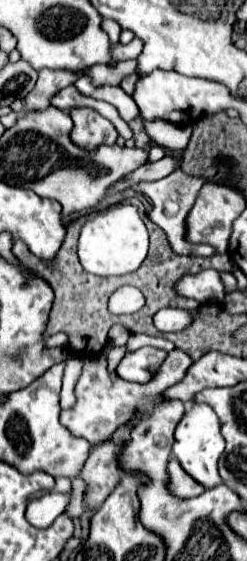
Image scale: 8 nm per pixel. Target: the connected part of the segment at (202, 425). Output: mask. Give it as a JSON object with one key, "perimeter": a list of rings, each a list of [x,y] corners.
{"perimeter":[[[188,403],[186,405],[186,415],[176,427],[176,443],[174,443],[174,457],[180,461],[182,469],[196,479],[196,483],[204,485],[204,489],[212,489],[222,483],[218,475],[218,457],[224,451],[224,437],[220,435],[220,423],[212,407],[208,405],[198,405],[198,403]]]}

